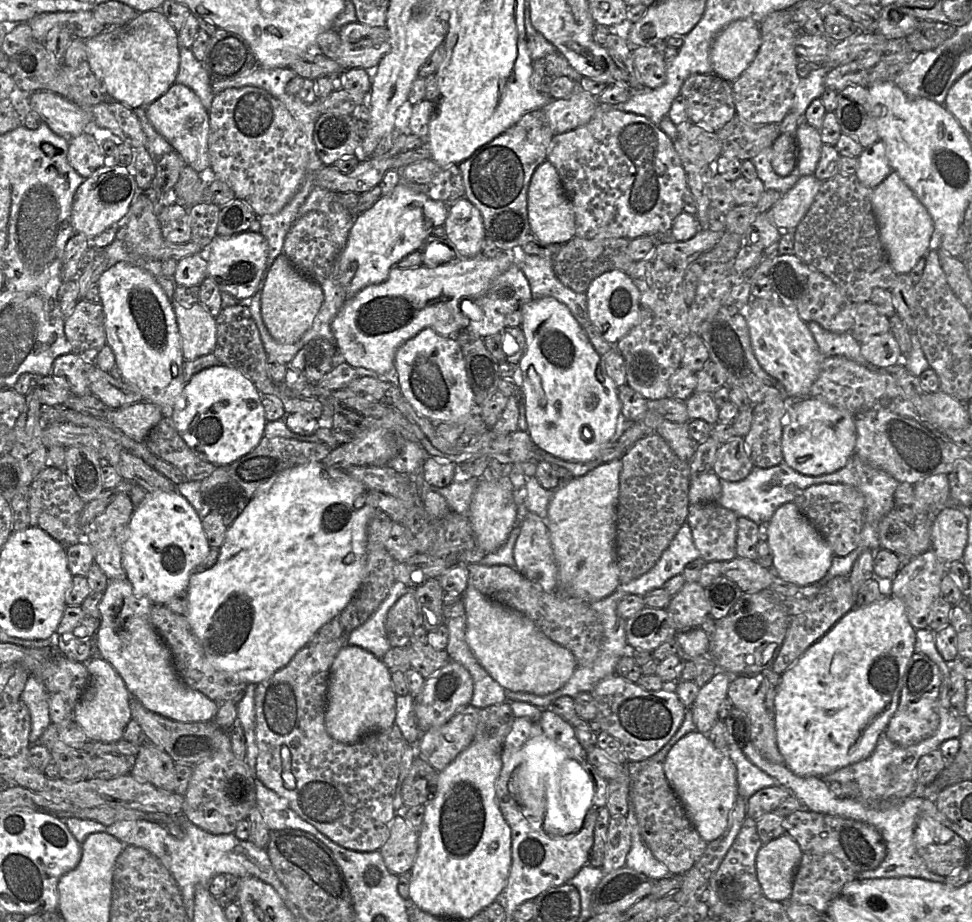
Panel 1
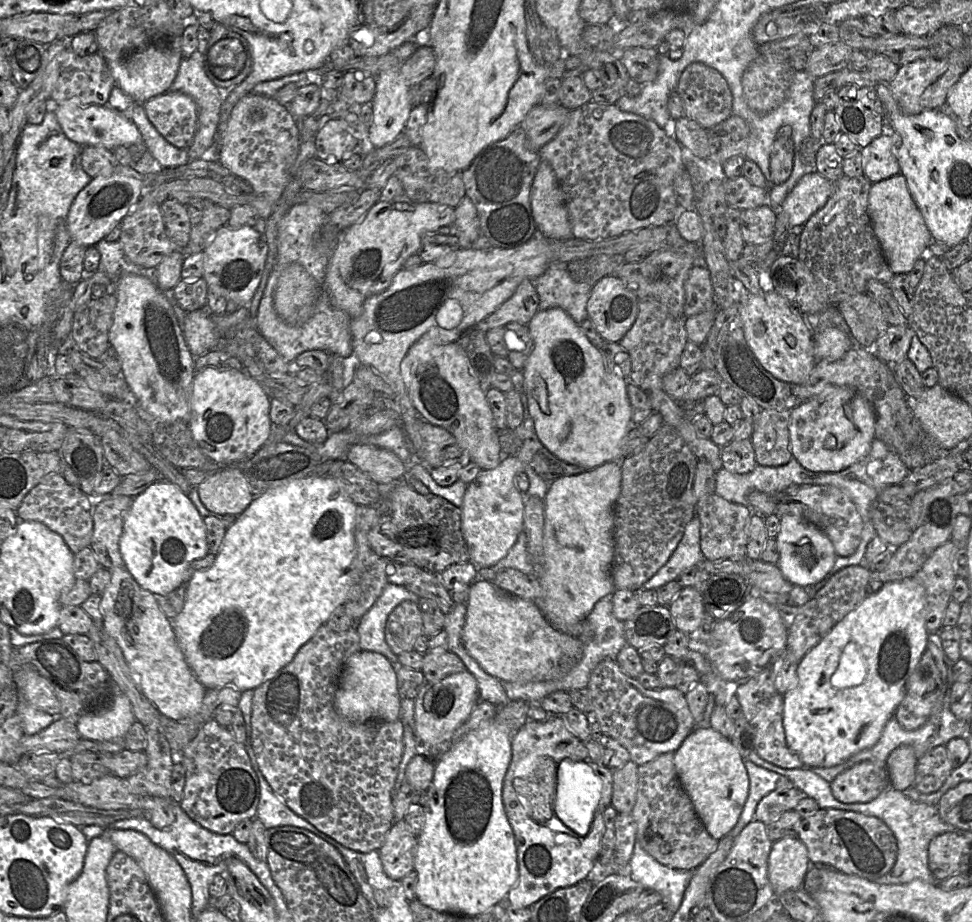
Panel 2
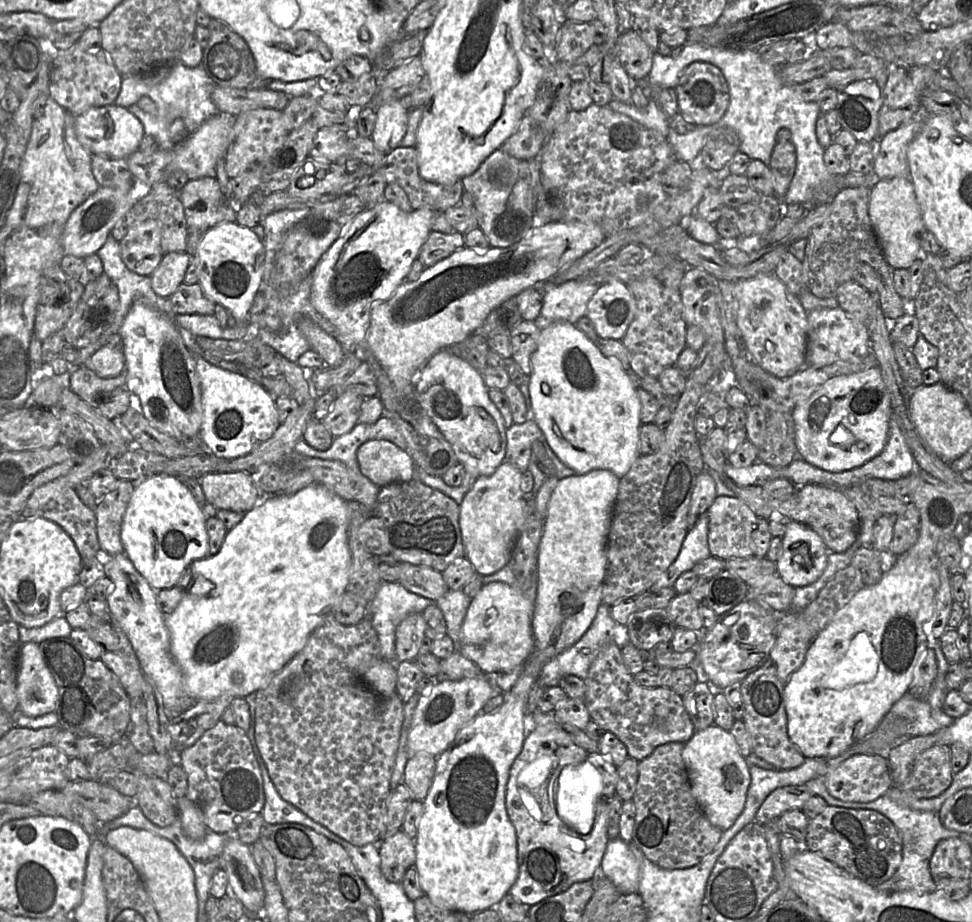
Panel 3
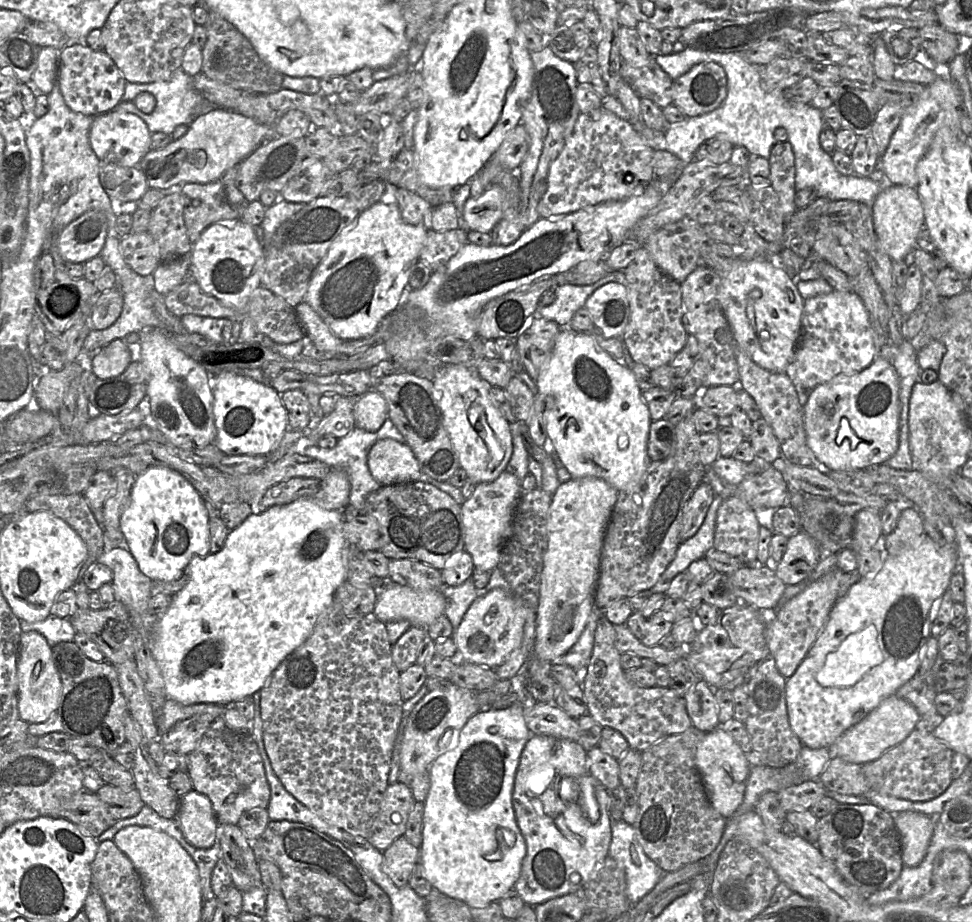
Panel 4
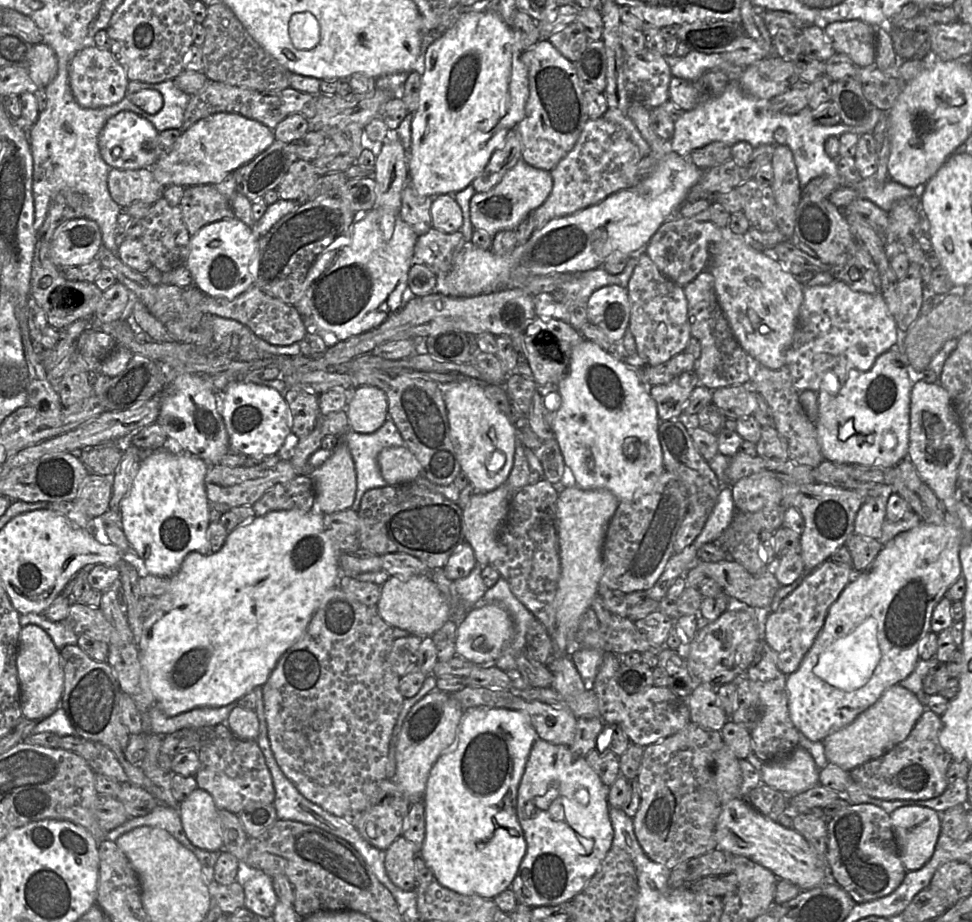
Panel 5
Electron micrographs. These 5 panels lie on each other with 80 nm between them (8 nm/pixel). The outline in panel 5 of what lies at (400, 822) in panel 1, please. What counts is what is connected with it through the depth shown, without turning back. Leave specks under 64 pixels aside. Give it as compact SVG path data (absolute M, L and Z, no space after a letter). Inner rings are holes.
M400 836L385 852L385 869L390 880L403 891L415 890L418 886L415 859L421 857L421 851L416 854L415 845Z

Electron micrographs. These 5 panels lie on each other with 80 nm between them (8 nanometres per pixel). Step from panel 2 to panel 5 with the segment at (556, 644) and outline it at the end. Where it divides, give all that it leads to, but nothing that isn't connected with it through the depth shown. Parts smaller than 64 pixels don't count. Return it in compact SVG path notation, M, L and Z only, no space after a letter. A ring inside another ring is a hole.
M487 604L473 607L457 628L455 639L456 656L472 663L495 664L496 659L514 634L514 622L510 614L500 605Z

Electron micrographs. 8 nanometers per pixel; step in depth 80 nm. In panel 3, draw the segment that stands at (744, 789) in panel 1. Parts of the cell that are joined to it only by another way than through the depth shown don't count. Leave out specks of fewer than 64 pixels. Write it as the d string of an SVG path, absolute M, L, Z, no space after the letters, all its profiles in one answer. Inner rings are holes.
M805 758L804 763L799 767L781 771L766 770L753 764L748 765L750 785L744 808L735 823L722 833L714 850L717 853L724 851L736 834L755 819L758 809L772 791L786 786L803 785L807 781L819 777L818 769L821 764L825 764L825 760Z

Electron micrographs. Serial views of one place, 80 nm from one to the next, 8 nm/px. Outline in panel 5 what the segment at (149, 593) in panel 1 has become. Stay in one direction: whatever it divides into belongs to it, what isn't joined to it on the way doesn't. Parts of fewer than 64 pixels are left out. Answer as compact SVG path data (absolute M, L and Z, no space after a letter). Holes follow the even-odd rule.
M166 448L144 457L128 494L121 502L122 530L149 574L170 578L193 552L210 553L207 538L209 500L205 490L208 463L186 451Z

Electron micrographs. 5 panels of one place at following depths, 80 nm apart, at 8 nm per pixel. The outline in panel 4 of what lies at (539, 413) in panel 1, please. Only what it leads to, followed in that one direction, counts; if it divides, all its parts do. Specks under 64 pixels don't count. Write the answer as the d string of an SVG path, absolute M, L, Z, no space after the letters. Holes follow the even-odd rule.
M562 327L549 357L541 367L536 387L539 393L556 399L555 407L544 412L544 423L557 456L573 478L601 478L618 491L639 481L652 462L647 453L652 419L642 398L643 390L631 369L620 365L602 350L590 333L575 332L569 327Z

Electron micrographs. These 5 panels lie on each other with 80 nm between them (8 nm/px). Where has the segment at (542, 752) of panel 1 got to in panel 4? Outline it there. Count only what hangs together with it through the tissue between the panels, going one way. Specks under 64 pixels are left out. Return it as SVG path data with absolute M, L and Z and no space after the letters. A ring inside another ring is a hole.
M591 774L574 779L563 777L559 786L559 797L567 803L577 802L585 817L595 823L599 820L600 810L595 797L595 788L599 782Z

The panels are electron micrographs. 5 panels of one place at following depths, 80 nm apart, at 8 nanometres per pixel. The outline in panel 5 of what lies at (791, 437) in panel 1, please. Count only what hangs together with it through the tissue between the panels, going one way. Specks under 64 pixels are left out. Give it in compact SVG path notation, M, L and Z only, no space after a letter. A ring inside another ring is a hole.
M894 344L877 357L868 371L850 370L836 395L825 391L818 392L818 418L814 424L817 441L825 460L849 465L892 468L908 458L909 406L913 386L907 371L908 365L906 351L900 353Z

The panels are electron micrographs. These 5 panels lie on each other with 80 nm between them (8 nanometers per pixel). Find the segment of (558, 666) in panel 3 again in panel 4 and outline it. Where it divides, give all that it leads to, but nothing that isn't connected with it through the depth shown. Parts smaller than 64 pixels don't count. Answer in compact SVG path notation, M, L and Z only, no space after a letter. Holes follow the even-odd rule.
M594 598L594 609L592 613L590 614L590 617L588 619L588 622L580 635L577 642L573 645L573 647L563 656L558 657L551 661L552 664L563 664L570 666L576 671L577 677L578 677L578 684L582 685L583 688L583 682L587 673L587 665L590 661L590 658L592 656L592 651L594 648L594 638L595 638L595 631L597 628L598 619L603 614L603 610L595 607L595 598Z

